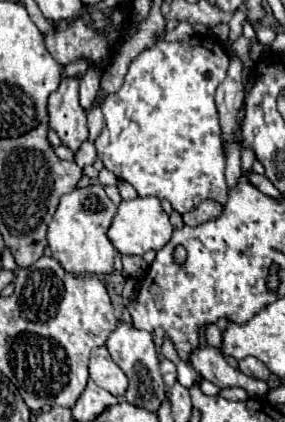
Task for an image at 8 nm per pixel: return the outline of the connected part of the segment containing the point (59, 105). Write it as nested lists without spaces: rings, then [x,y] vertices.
[[[64,78],[48,98],[48,124],[62,140],[62,146],[76,152],[88,140],[86,112],[78,104],[80,78]]]

